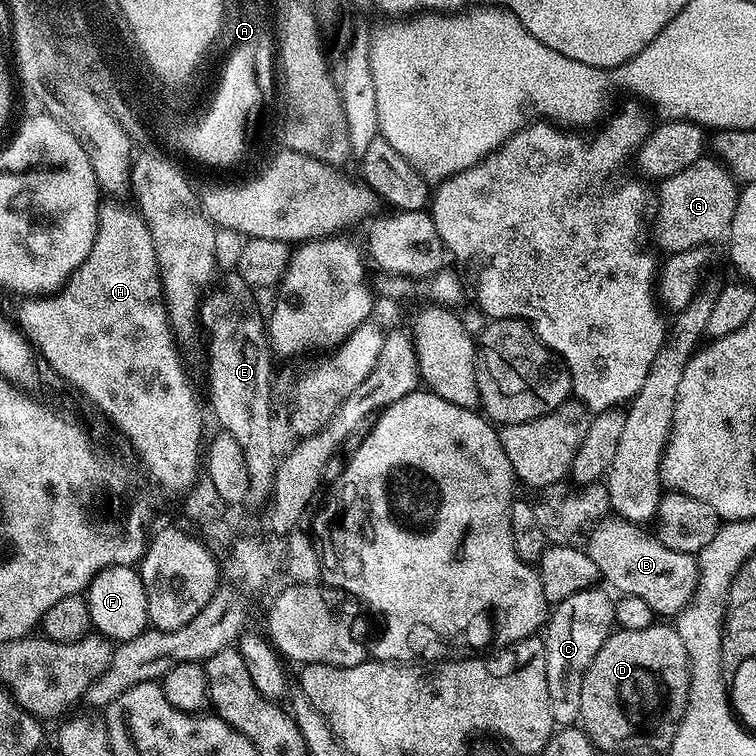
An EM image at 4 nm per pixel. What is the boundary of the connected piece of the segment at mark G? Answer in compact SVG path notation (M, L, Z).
M704 154L680 173L661 179L658 186L660 186L660 197L656 200L656 221L653 224L651 221L650 232L652 228L652 236L664 254L712 246L715 240L723 241L727 237L736 209L738 182L719 160Z

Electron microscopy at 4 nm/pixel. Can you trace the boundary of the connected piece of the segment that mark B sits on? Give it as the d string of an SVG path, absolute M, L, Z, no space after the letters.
M605 518L588 533L586 551L594 562L598 562L601 577L609 580L617 588L617 593L642 598L657 617L672 618L692 597L700 565L693 553L670 550L670 546L663 544L646 528L621 518Z

